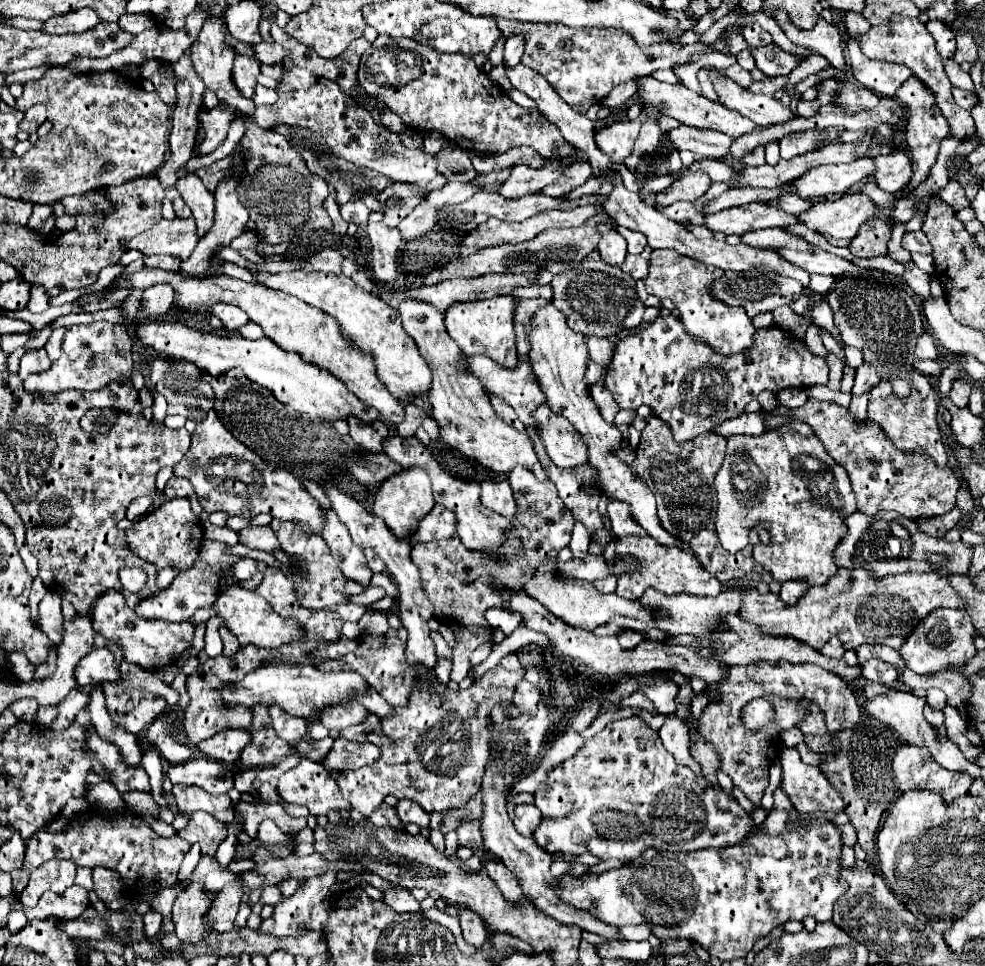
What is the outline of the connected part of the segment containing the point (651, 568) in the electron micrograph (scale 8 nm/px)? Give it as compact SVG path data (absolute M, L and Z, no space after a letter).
M624 536L624 538L620 538L616 542L616 554L618 556L628 554L628 556L632 556L634 560L638 560L642 564L640 572L620 576L616 594L622 596L622 598L636 600L646 588L662 590L668 596L672 596L672 594L716 596L716 594L722 592L722 582L718 578L714 578L710 572L706 572L696 558L692 558L690 554L684 554L682 550L664 550L664 546L660 546L658 542L652 542L652 538L648 538L648 536L644 536L644 538L640 538L640 536Z

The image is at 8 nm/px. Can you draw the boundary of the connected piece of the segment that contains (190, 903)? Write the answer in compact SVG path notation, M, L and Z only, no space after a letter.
M186 888L178 894L172 910L172 920L176 926L176 936L182 942L198 942L200 936L212 930L204 924L204 916L218 892L204 892L202 888Z

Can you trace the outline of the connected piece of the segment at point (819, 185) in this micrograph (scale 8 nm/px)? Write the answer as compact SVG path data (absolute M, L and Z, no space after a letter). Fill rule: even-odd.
M858 158L850 164L834 164L834 166L818 166L798 178L796 194L804 198L824 198L832 192L844 192L862 178L874 174L876 164L872 158Z

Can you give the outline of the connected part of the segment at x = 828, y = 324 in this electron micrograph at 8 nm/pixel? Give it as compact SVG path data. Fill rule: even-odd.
M820 300L820 302L816 302L816 304L812 306L810 318L812 318L812 322L814 322L816 326L822 326L822 328L826 328L828 332L832 332L834 338L844 346L844 342L840 340L840 334L836 332L836 326L834 326L834 320L832 320L832 310L830 310L830 306L828 306L824 300Z

